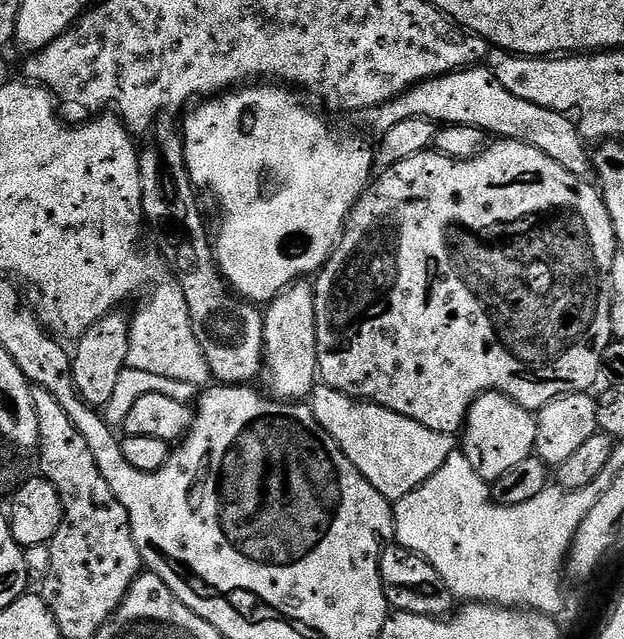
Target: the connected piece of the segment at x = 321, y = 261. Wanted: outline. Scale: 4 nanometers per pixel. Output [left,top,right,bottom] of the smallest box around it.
[184,83,376,303]

